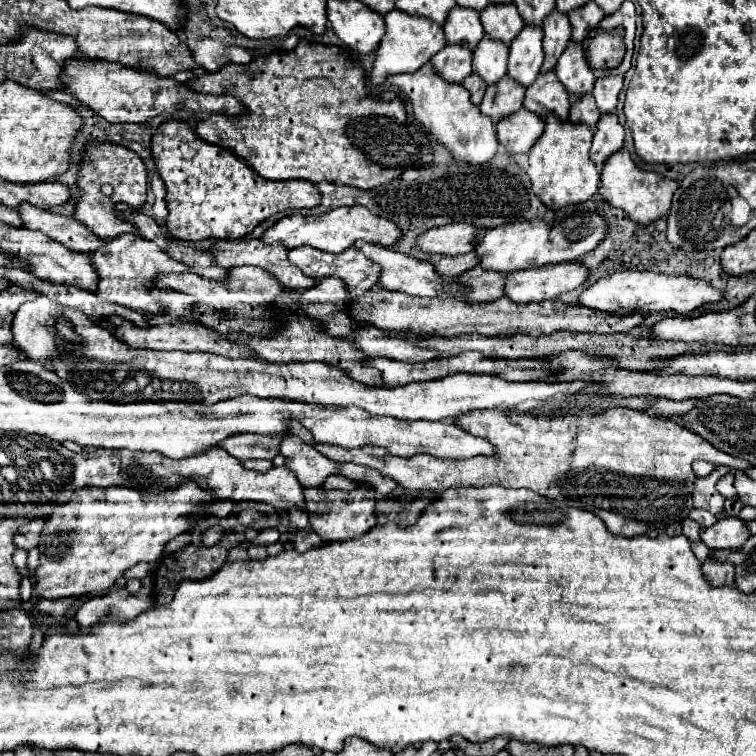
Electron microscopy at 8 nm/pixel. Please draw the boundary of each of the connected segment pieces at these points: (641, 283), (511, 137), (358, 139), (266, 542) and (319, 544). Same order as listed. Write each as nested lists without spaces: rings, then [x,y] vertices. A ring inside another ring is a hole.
[[[613,272],[605,278],[599,278],[595,284],[585,288],[579,298],[579,304],[595,310],[605,310],[613,314],[651,314],[651,312],[677,312],[689,316],[693,310],[709,304],[719,302],[723,298],[721,292],[711,288],[703,280],[695,280],[689,276],[667,276],[657,272]]]
[[[521,108],[515,116],[497,122],[497,138],[509,156],[527,154],[543,134],[543,128],[545,120],[539,120],[539,116],[531,116],[531,112],[523,112]]]
[[[301,40],[289,52],[275,52],[253,58],[249,64],[225,64],[217,72],[197,74],[195,80],[185,82],[185,86],[195,92],[229,94],[241,102],[245,108],[243,114],[211,114],[207,120],[197,122],[195,134],[205,142],[233,150],[237,156],[247,160],[259,176],[267,180],[309,180],[313,184],[327,180],[369,190],[391,182],[407,168],[431,164],[431,150],[425,132],[421,134],[421,130],[411,126],[405,106],[397,94],[369,94],[363,78],[363,70],[355,66],[341,48]]]
[[[267,528],[267,530],[261,530],[261,532],[259,532],[259,536],[253,540],[253,544],[257,544],[257,546],[271,546],[271,544],[275,544],[277,540],[279,540],[277,528]]]
[[[305,528],[305,530],[299,530],[293,536],[293,546],[295,546],[297,552],[307,552],[307,550],[313,550],[313,548],[323,548],[325,542],[319,540],[319,536],[315,536],[315,532]]]

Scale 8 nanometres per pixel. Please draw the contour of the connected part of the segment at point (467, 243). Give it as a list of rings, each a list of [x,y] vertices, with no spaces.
[[[445,224],[431,228],[429,232],[423,232],[417,238],[415,248],[425,254],[467,254],[471,252],[471,244],[477,240],[477,230],[471,228],[471,224]]]

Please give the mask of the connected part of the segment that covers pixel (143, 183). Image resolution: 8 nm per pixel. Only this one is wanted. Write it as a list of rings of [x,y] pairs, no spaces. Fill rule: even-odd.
[[[93,140],[83,150],[83,162],[79,164],[79,172],[77,172],[77,188],[79,188],[79,198],[75,204],[73,218],[85,224],[99,238],[107,240],[111,236],[119,236],[123,232],[133,230],[133,226],[127,220],[117,218],[113,204],[125,202],[131,208],[143,206],[145,192],[147,192],[147,172],[145,172],[141,158],[135,152],[119,144],[107,144],[107,142]]]

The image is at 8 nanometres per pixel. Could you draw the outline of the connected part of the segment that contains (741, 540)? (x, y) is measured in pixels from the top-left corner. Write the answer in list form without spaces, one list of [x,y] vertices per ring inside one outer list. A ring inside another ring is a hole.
[[[719,518],[711,528],[701,528],[701,542],[711,550],[741,548],[751,538],[747,524],[739,518]]]

